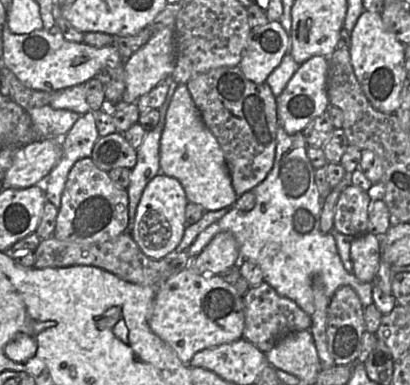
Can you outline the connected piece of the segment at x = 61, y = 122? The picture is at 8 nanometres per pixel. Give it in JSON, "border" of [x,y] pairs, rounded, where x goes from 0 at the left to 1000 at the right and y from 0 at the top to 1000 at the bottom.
{"border":[[[120,273],[73,281],[66,291],[93,361],[154,358],[198,301],[185,291],[132,283]]]}

